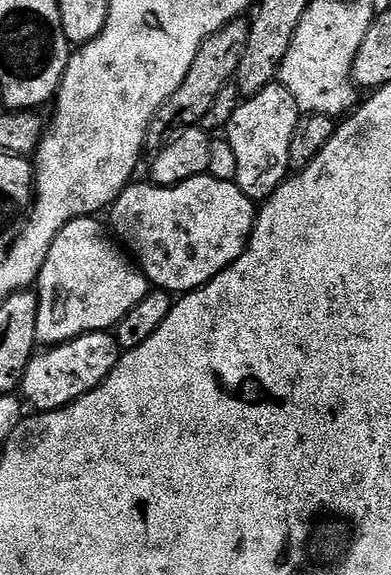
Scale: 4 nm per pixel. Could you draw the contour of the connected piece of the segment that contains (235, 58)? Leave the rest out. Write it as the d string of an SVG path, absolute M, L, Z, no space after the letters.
M238 17L211 34L198 48L198 56L194 56L194 64L190 64L190 72L186 72L186 80L182 80L178 92L174 92L174 96L170 96L170 100L166 100L166 104L162 104L162 108L152 117L146 143L149 151L166 148L177 134L193 129L204 119L206 112L210 112L214 96L230 85L238 72L238 64L242 64L242 52L246 52L246 40L250 40L248 25L243 17Z

